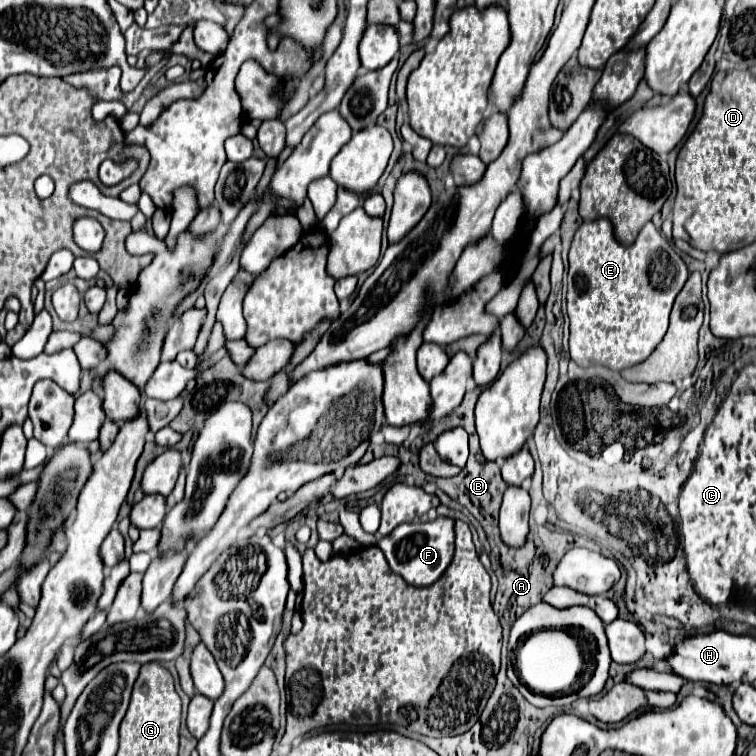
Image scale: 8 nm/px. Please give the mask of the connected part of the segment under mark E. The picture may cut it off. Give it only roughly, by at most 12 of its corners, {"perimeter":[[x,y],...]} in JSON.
{"perimeter":[[647,223],[569,251],[571,359],[623,371],[665,337],[689,273]]}

